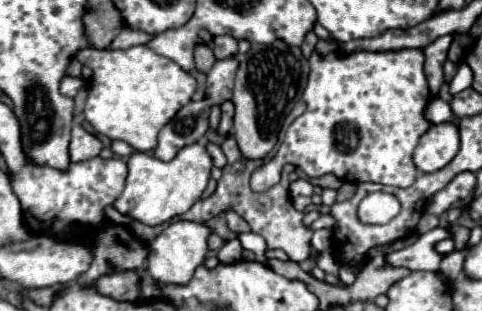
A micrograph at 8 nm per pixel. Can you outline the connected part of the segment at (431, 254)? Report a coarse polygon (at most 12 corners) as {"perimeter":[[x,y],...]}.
{"perimeter":[[447,229],[419,235],[413,245],[387,253],[385,263],[411,271],[437,271],[435,243]]}

